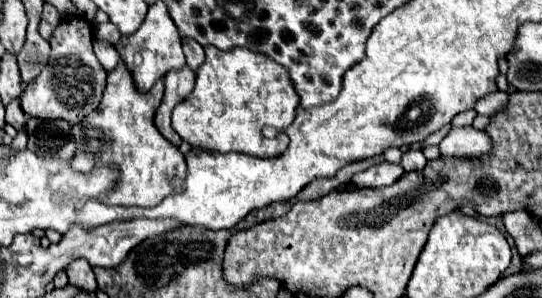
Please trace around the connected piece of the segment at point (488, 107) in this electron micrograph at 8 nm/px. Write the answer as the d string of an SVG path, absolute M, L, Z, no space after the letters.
M495 91L495 93L489 93L489 95L485 95L483 99L479 99L479 101L475 103L475 111L477 111L479 115L493 115L495 111L503 109L505 105L507 105L507 93Z

